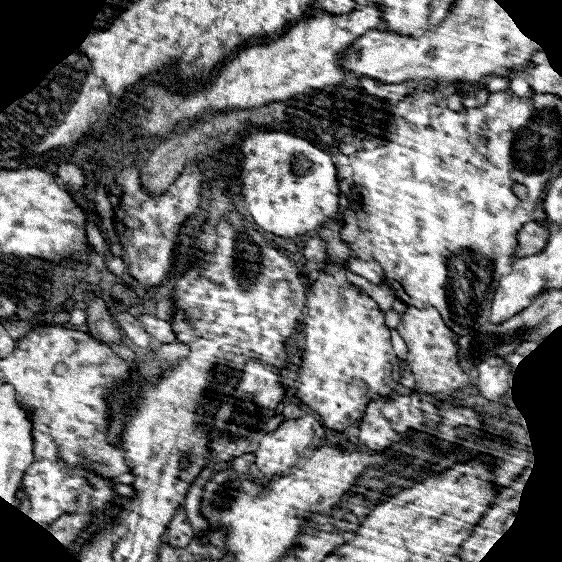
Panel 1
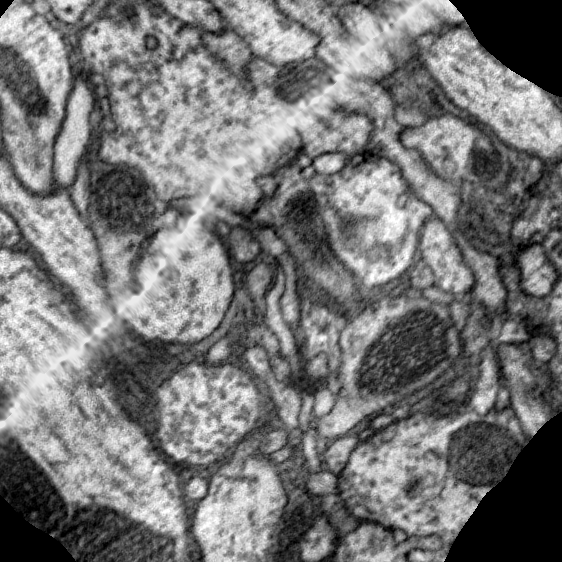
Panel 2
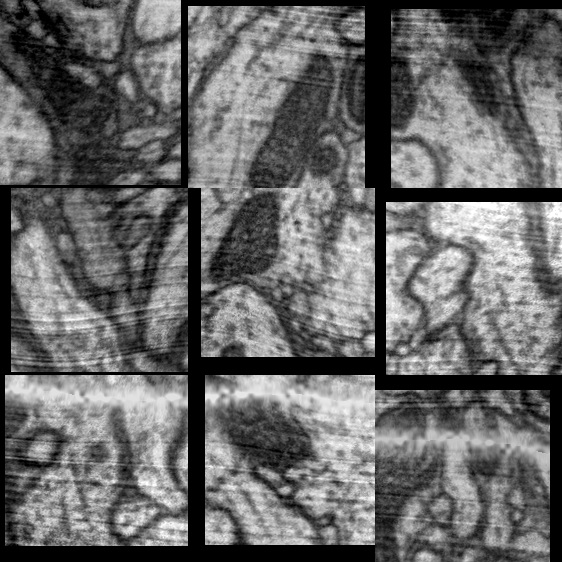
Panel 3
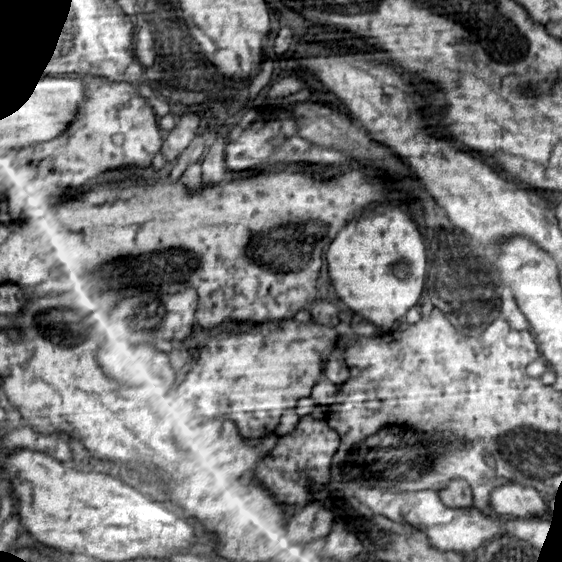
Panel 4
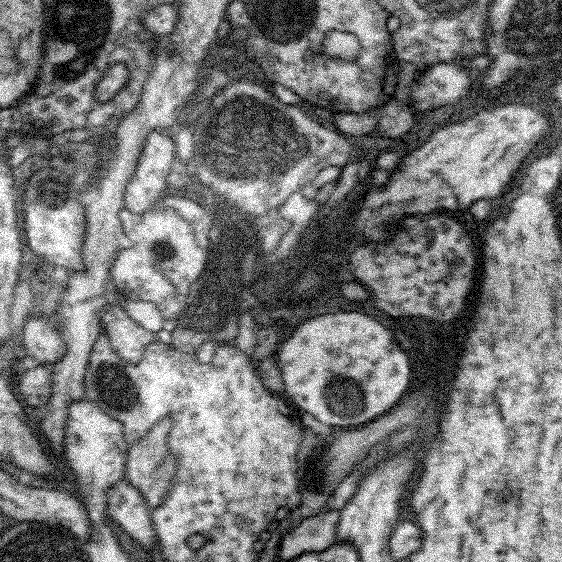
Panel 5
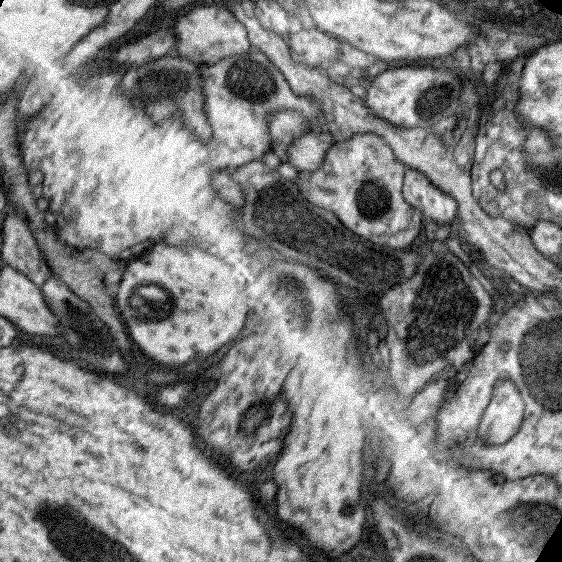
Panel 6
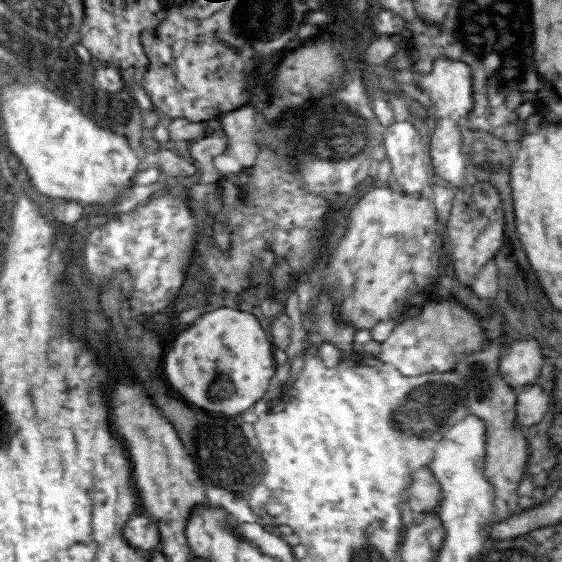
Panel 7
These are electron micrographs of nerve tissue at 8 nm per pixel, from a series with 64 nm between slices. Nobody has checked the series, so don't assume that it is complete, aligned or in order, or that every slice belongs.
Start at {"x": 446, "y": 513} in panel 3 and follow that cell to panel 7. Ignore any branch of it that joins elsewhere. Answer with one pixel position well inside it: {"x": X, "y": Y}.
{"x": 425, "y": 494}

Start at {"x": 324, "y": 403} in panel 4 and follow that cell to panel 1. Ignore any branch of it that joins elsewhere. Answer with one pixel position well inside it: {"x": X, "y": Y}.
{"x": 384, "y": 296}

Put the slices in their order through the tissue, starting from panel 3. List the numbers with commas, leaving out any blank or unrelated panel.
3, 4, 1, 7, 2, 5, 6

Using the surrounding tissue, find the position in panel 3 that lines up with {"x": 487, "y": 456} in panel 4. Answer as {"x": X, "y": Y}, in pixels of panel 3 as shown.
{"x": 395, "y": 525}

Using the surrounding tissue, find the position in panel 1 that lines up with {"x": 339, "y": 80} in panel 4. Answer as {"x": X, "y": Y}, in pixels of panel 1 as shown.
{"x": 122, "y": 135}

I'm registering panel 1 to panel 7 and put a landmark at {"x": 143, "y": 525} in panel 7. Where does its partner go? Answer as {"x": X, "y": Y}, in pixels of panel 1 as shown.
{"x": 334, "y": 6}

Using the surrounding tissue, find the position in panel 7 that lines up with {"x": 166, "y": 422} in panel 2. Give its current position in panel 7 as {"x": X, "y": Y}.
{"x": 109, "y": 285}

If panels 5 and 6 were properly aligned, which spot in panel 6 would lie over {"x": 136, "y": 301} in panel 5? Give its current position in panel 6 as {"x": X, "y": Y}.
{"x": 321, "y": 155}

